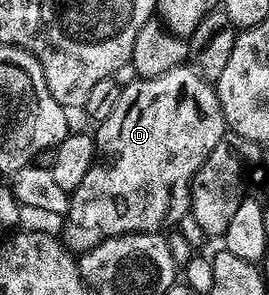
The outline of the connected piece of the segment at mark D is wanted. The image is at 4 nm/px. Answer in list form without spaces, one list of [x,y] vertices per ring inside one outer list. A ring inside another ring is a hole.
[[[180,66],[160,76],[145,76],[132,79],[132,81],[132,84],[124,83],[122,85],[120,98],[117,99],[112,114],[97,124],[95,128],[97,130],[94,129],[97,162],[92,164],[89,174],[85,174],[85,178],[81,178],[81,186],[77,186],[75,191],[70,193],[70,204],[63,222],[61,241],[64,248],[72,254],[85,253],[93,246],[100,244],[101,241],[114,236],[124,236],[130,232],[159,232],[163,223],[171,224],[167,226],[178,225],[179,219],[188,215],[191,206],[191,179],[193,174],[197,174],[201,162],[205,162],[205,158],[209,158],[213,149],[224,143],[223,132],[226,133],[228,127],[223,118],[219,95],[215,93],[212,81],[203,79],[194,67]]]

